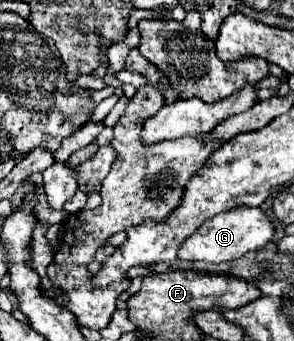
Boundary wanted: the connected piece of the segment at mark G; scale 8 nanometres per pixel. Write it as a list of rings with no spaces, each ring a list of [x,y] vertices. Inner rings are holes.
[[[238,207],[238,211],[224,211],[208,219],[190,239],[186,239],[178,251],[178,259],[184,261],[208,261],[224,263],[242,257],[248,251],[262,249],[274,235],[274,221],[260,207]]]

